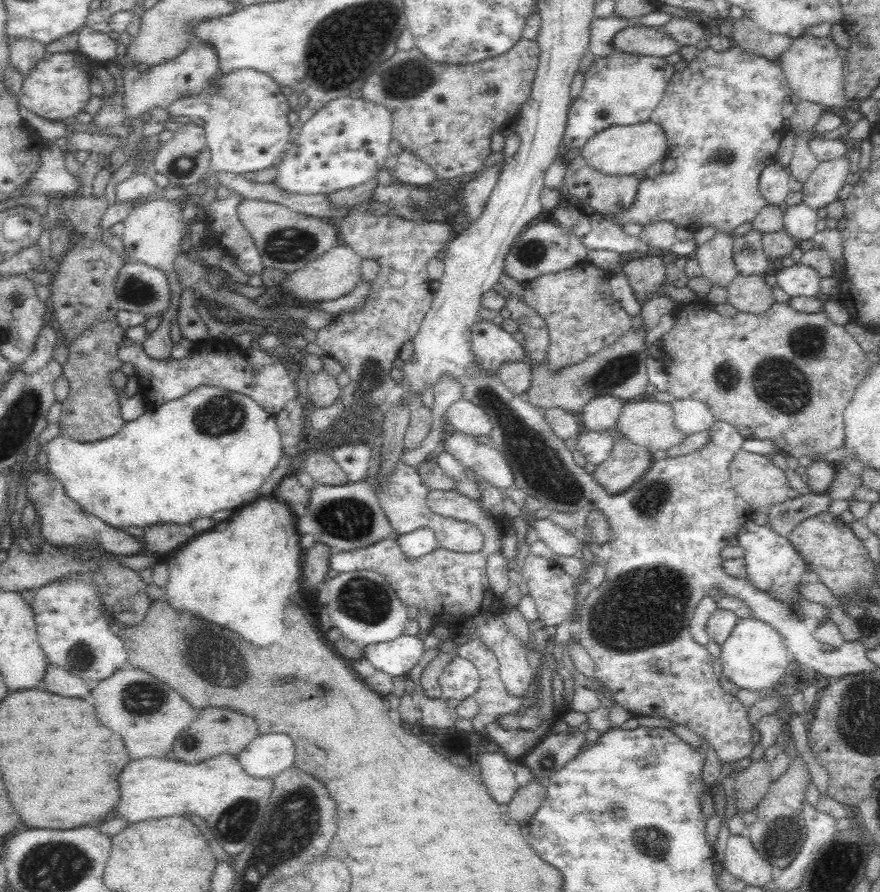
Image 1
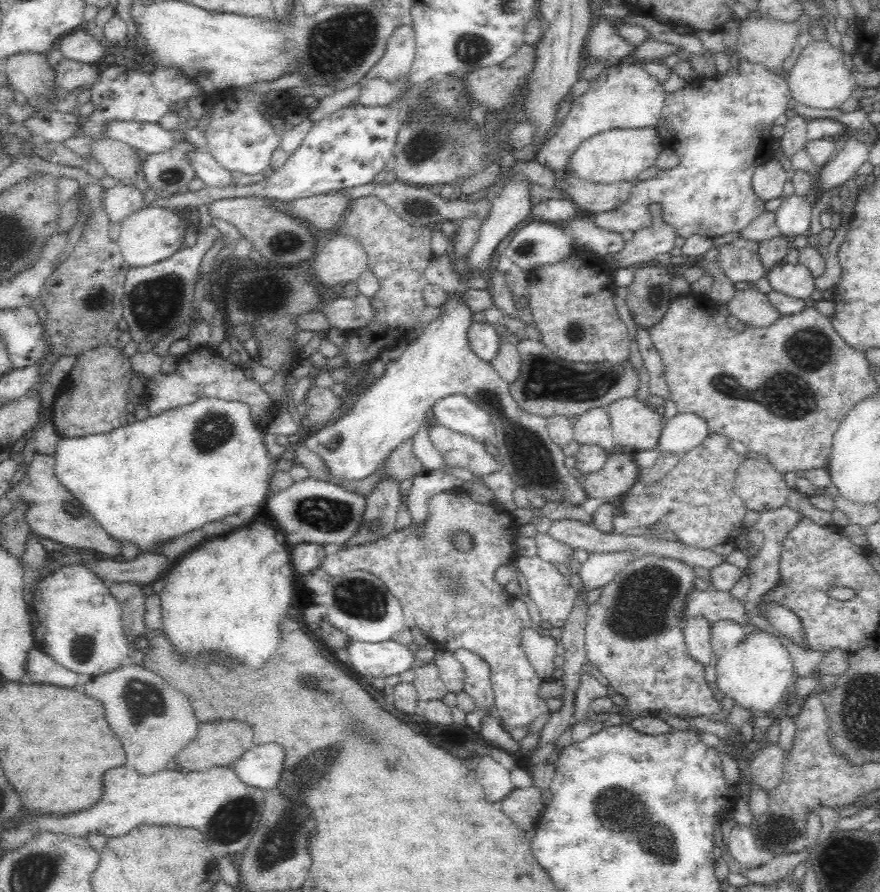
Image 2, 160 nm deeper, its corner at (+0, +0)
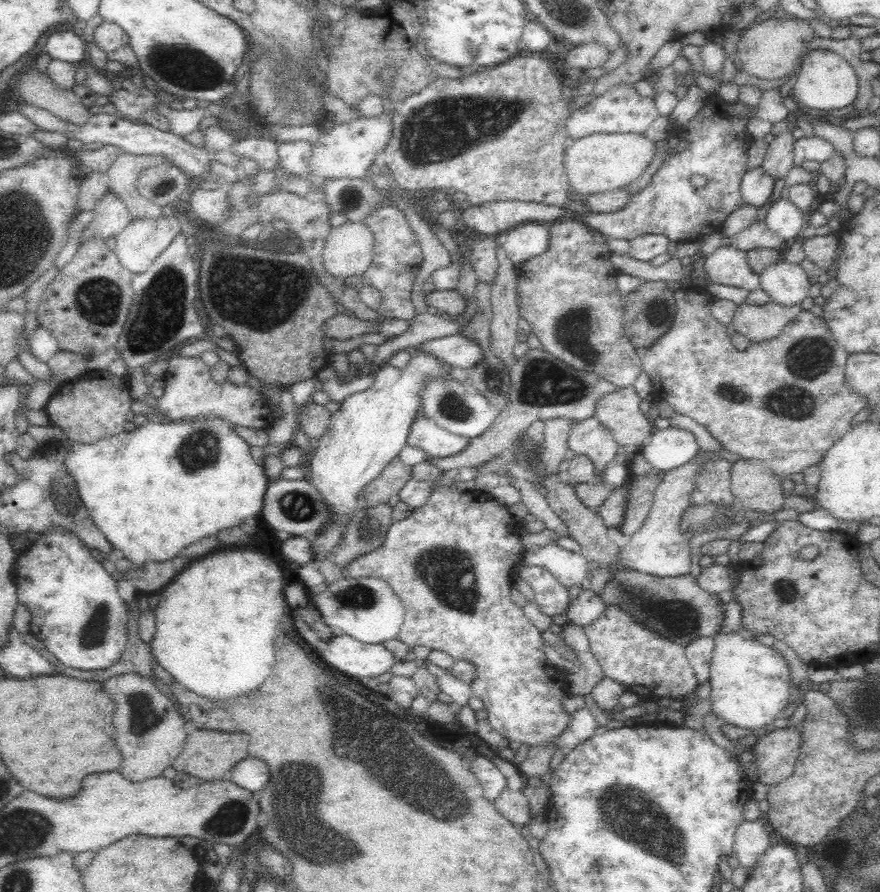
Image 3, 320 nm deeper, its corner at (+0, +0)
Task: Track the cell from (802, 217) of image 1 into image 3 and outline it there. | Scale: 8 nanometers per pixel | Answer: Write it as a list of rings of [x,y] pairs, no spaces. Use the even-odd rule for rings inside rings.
[[[779,198],[770,205],[765,223],[770,232],[789,243],[807,226],[807,214],[795,207],[790,199]]]

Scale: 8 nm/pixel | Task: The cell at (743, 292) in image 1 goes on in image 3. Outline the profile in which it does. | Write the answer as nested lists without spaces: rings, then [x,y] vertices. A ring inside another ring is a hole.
[[[772,301],[762,306],[742,303],[736,307],[732,323],[736,333],[750,342],[762,342],[775,339],[799,314],[800,305],[784,307]]]

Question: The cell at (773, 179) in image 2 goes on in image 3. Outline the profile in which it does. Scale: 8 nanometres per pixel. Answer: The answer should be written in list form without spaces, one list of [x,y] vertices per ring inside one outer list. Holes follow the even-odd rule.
[[[762,167],[754,168],[746,171],[741,176],[740,186],[738,186],[740,195],[746,204],[760,207],[763,205],[774,188],[774,179],[766,175],[766,171]]]

